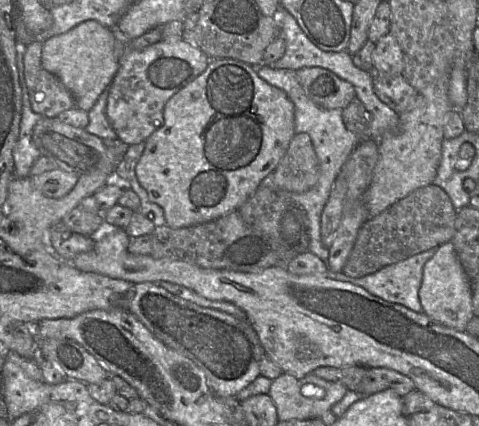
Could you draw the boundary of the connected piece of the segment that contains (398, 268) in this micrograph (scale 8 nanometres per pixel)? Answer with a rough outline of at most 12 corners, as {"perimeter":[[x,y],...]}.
{"perimeter":[[433,247],[363,277],[328,272],[423,313],[419,289]]}

